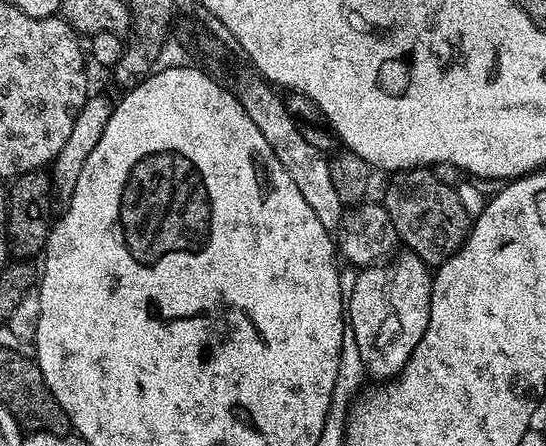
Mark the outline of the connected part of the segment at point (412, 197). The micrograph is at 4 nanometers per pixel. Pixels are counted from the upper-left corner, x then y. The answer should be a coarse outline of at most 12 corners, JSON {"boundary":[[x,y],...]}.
{"boundary":[[424,167],[397,172],[382,204],[397,238],[439,267],[470,218]]}

